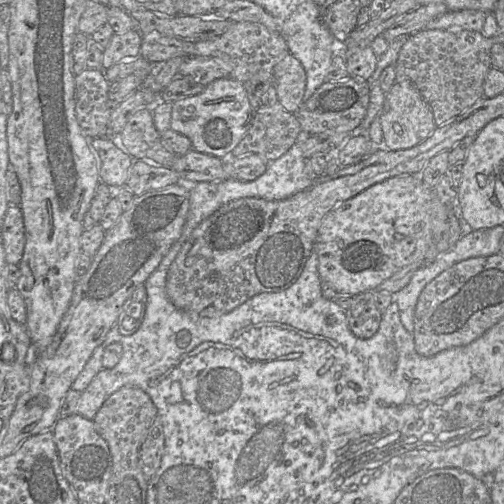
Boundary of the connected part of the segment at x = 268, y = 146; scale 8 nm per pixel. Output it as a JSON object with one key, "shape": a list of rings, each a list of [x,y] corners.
{"shape":[[[280,103],[261,107],[255,111],[251,127],[239,144],[232,150],[231,157],[257,154],[270,162],[274,161],[293,146],[301,131],[302,129],[295,114],[286,111]]]}

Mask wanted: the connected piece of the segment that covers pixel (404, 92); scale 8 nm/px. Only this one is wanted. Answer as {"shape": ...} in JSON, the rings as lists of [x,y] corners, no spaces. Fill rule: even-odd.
{"shape":[[[410,80],[393,84],[386,93],[379,118],[383,132],[383,146],[390,150],[411,148],[425,140],[437,127],[431,108]]]}

